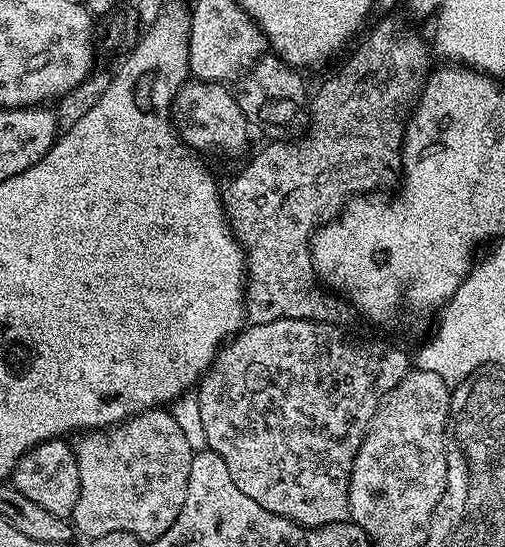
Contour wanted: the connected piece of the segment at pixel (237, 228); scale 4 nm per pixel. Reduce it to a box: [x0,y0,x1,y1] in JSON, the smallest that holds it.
[222,16,433,325]

